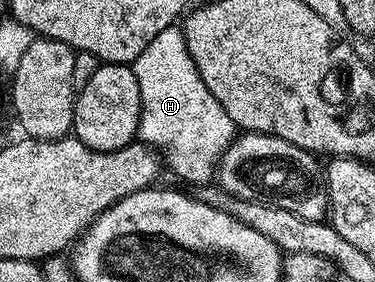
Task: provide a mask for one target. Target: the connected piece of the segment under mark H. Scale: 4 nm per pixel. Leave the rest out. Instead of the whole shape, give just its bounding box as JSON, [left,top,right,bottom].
[131,25,238,185]

